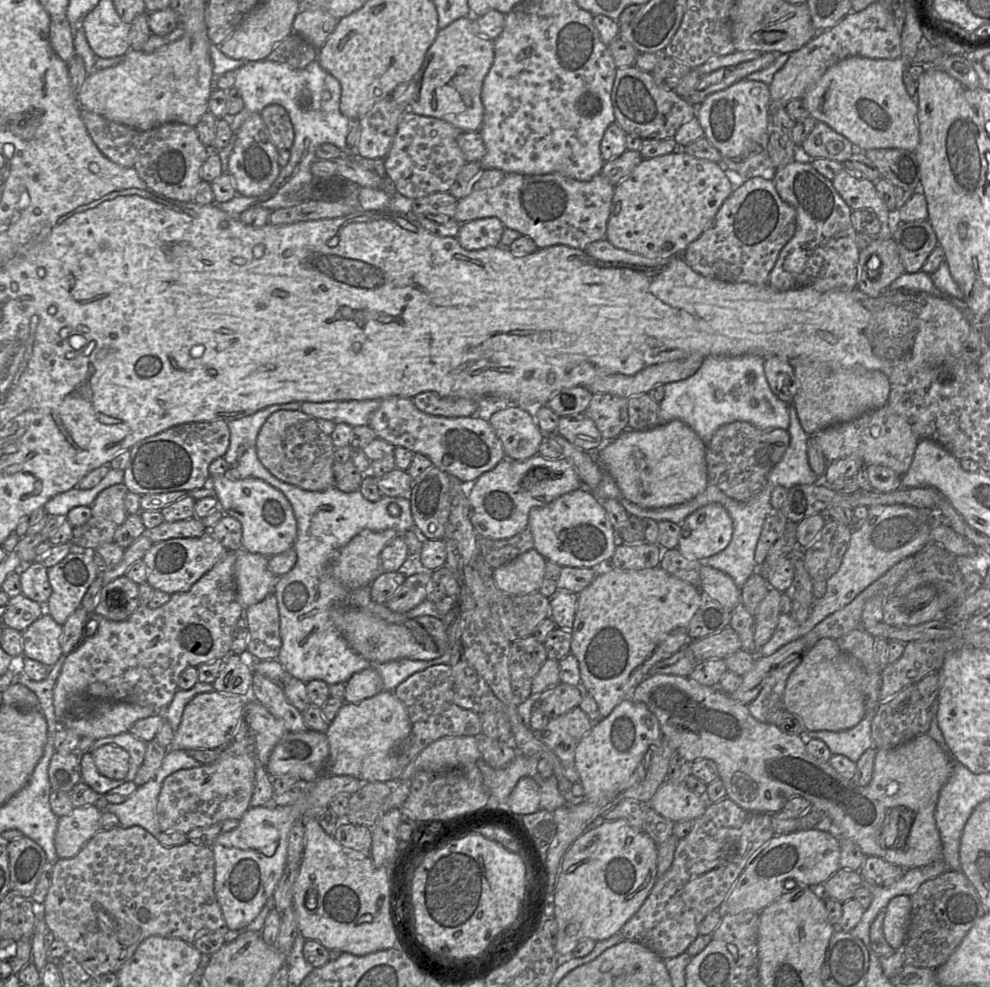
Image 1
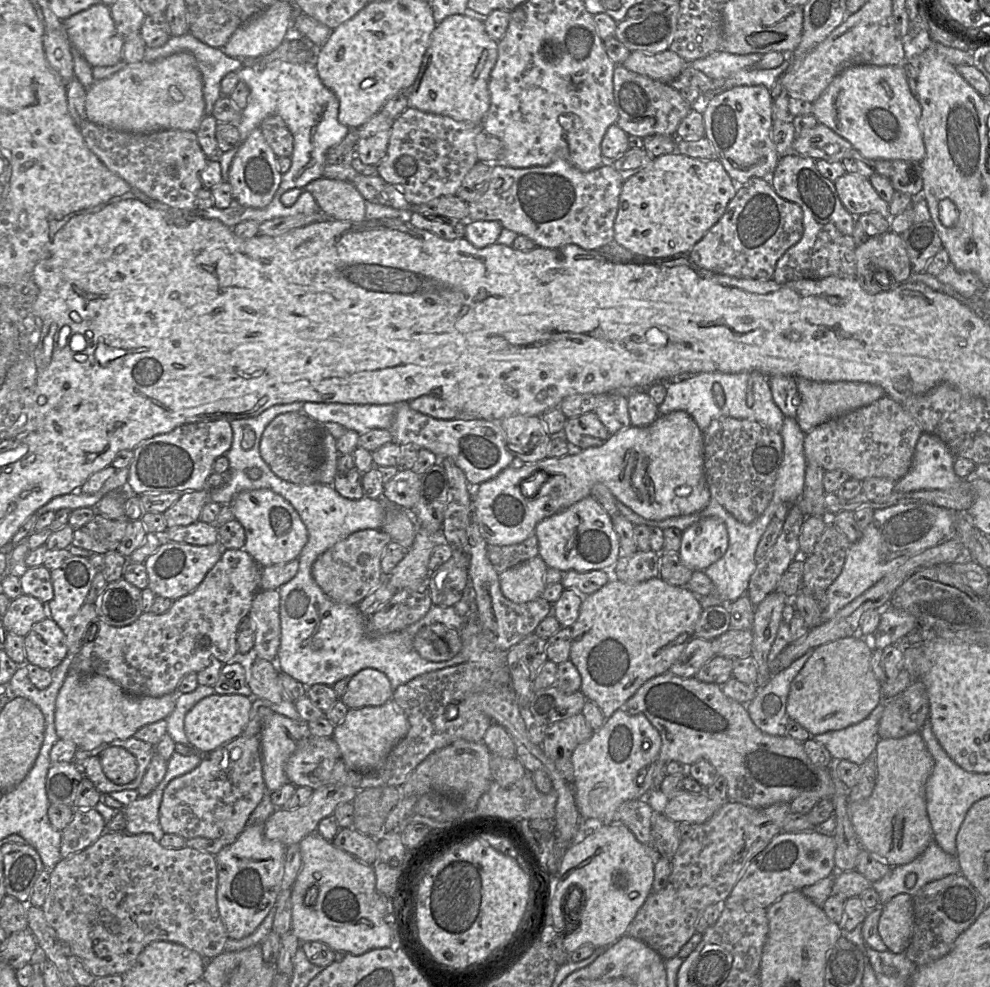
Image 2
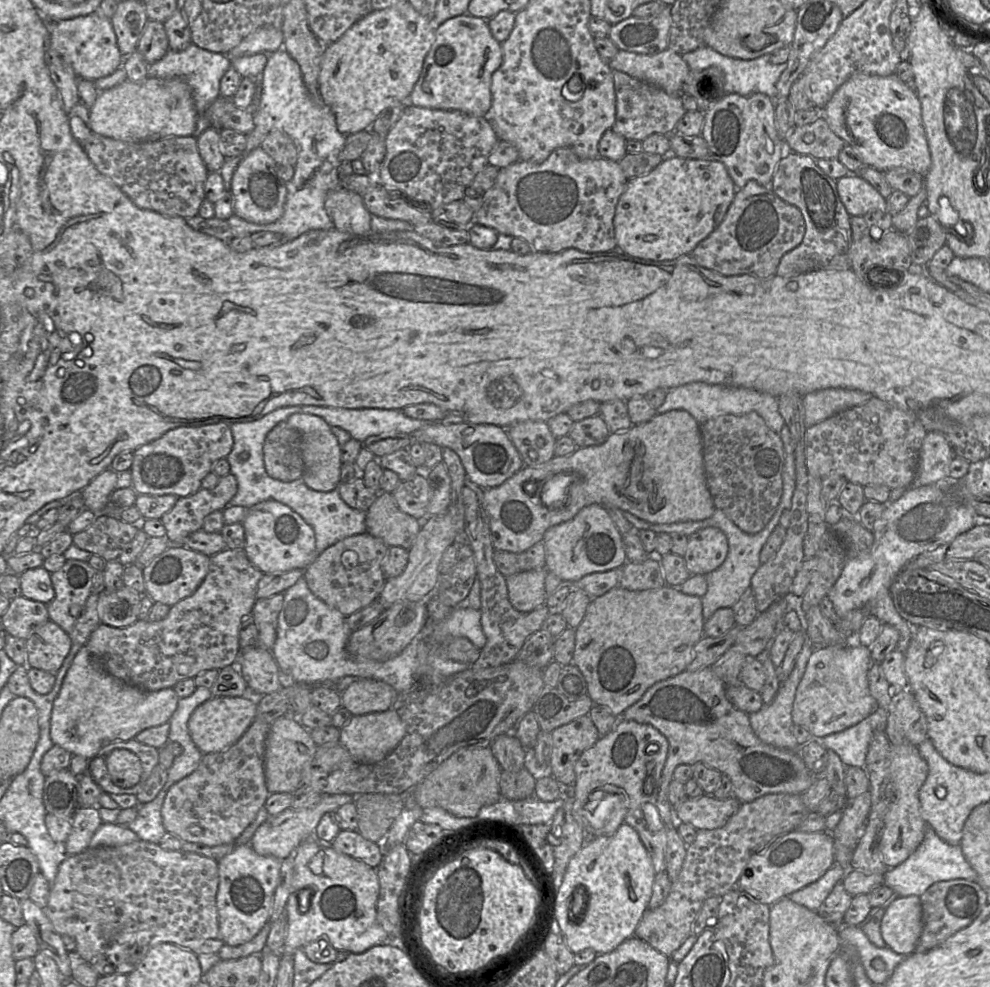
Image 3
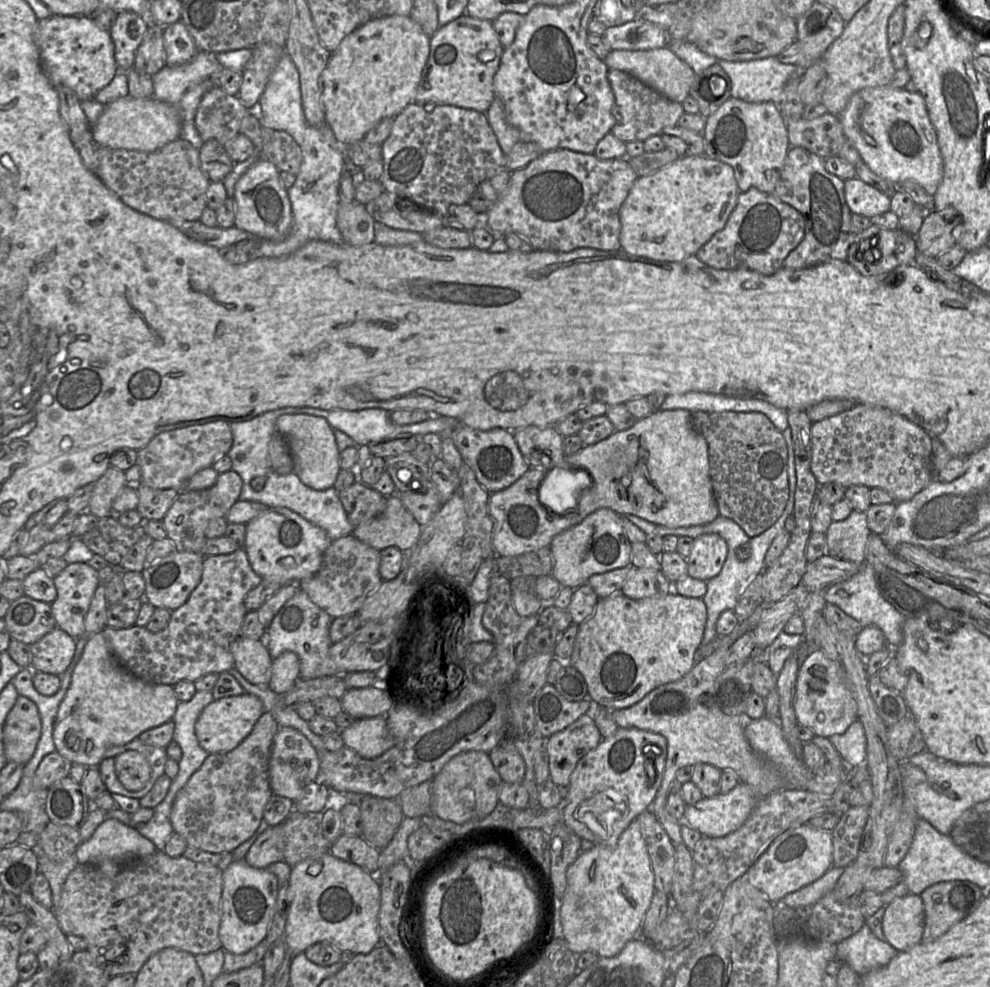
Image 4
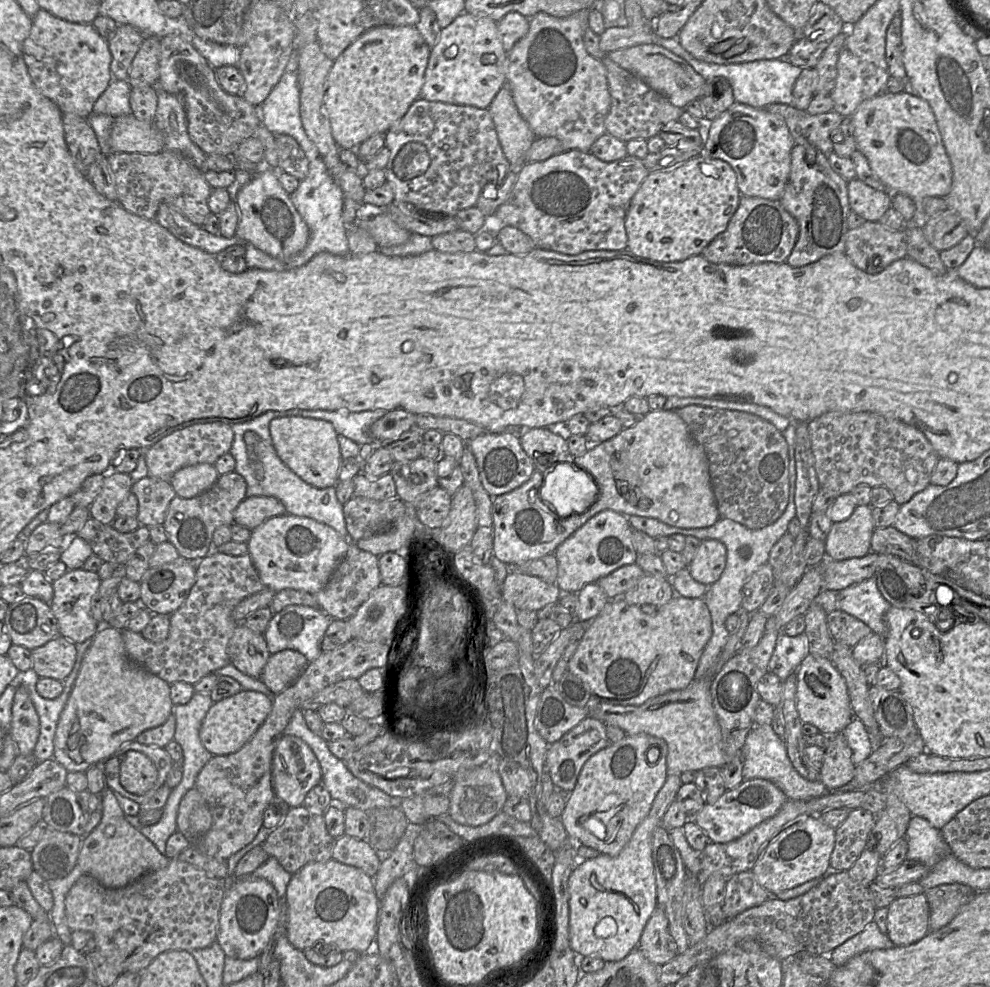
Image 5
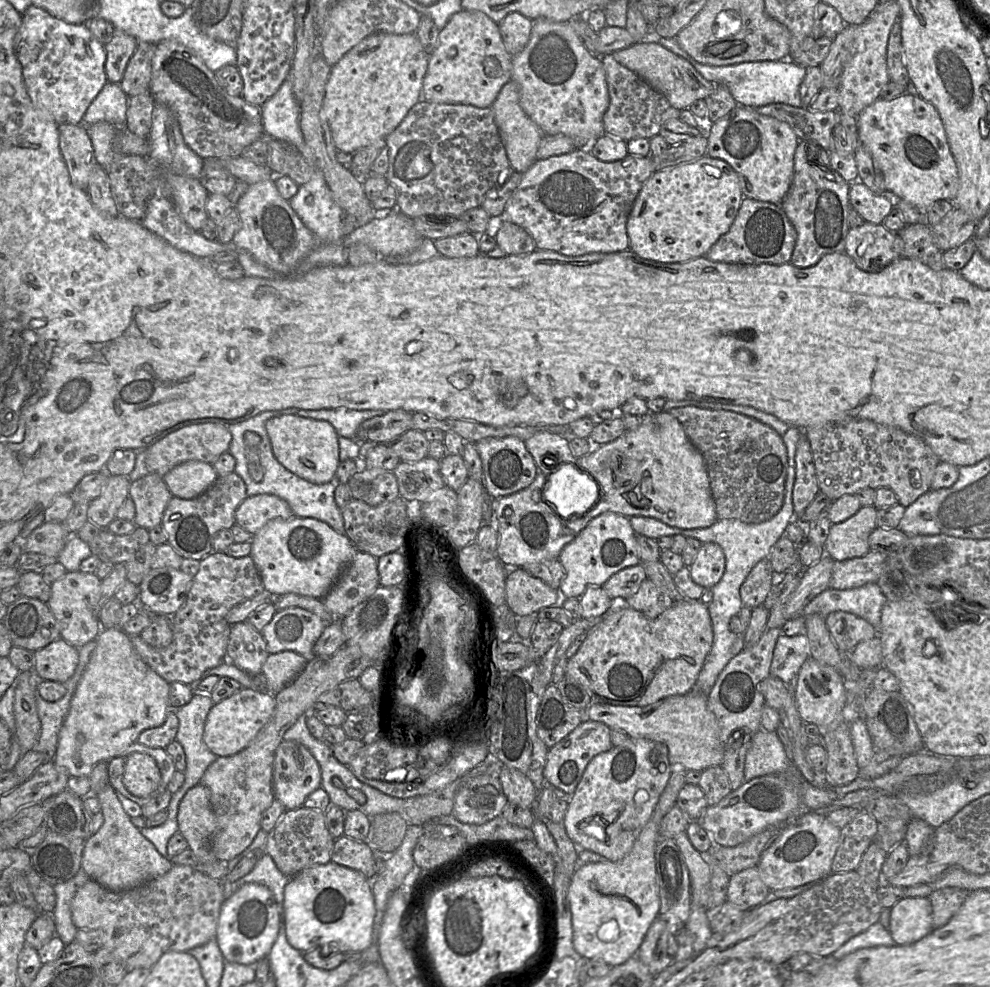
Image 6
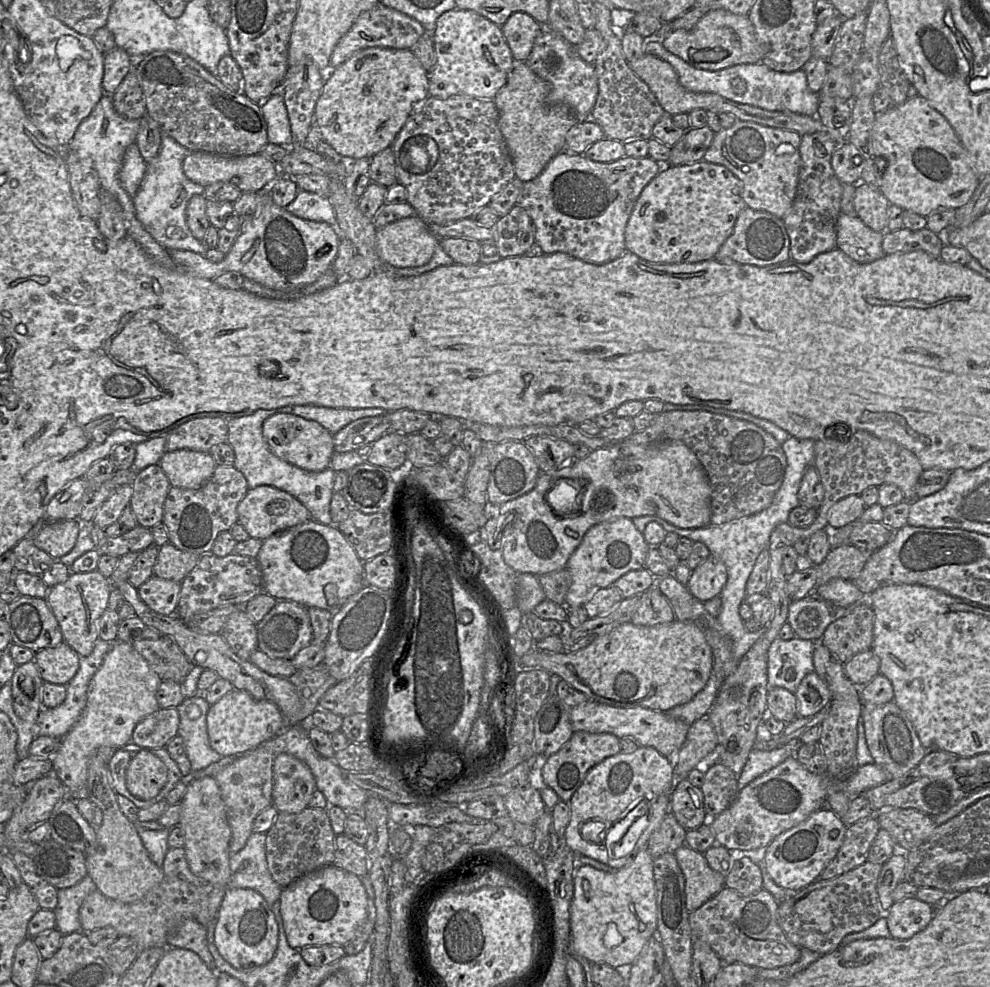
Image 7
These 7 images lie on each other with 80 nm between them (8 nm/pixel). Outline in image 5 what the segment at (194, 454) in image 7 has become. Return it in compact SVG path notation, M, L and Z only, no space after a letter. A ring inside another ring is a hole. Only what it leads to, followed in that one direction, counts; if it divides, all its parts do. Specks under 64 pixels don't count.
M200 463L176 471L170 479L170 484L177 496L193 498L211 488L218 477L213 464Z

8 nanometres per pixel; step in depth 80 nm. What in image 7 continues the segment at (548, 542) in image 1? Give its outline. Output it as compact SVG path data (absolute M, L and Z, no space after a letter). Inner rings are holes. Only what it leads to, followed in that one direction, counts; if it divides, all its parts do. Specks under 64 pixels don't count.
M621 517L589 528L566 565L571 575L571 585L566 593L564 606L584 606L596 590L610 587L629 571L645 568L649 548L643 534L637 530L630 518Z

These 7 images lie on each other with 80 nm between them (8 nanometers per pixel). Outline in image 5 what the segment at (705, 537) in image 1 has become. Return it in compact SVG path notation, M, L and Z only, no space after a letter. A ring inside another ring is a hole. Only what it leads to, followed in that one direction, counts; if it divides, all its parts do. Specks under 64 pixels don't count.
M715 539L701 540L692 561L687 568L694 580L710 586L716 582L726 564L726 547Z

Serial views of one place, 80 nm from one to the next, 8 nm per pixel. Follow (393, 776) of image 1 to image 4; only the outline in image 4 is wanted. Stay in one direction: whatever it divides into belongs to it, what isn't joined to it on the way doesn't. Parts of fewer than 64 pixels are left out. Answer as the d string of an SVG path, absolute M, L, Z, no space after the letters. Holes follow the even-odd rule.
M385 716L356 719L351 726L340 731L344 745L365 759L377 758L395 745L395 738L388 730Z

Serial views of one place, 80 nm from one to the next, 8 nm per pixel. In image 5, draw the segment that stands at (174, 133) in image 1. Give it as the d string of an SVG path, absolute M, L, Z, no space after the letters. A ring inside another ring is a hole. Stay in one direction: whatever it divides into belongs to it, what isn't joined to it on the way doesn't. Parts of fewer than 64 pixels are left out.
M171 150L156 154L116 152L107 155L106 159L114 178L117 202L128 212L155 219L159 205L167 203L198 226L210 213L208 198L212 187L201 170L182 154Z

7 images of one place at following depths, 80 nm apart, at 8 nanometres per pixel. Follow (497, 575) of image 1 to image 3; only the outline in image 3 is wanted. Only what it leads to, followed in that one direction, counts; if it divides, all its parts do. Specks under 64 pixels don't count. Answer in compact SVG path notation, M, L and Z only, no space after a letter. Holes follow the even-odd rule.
M547 569L519 572L506 577L508 598L519 612L531 612L546 604L545 578Z

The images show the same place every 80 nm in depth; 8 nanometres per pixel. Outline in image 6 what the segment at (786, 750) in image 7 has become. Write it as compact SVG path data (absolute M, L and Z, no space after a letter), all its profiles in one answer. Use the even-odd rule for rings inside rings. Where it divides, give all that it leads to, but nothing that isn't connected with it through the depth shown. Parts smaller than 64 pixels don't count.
M760 729L756 732L746 754L744 782L783 771L787 766L788 757L776 731Z

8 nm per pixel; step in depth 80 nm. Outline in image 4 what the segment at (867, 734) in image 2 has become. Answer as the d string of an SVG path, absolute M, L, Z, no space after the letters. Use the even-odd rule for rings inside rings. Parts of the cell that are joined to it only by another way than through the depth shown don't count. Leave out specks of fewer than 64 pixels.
M857 719L842 734L828 738L840 754L846 767L862 764L867 758L867 738L863 724Z

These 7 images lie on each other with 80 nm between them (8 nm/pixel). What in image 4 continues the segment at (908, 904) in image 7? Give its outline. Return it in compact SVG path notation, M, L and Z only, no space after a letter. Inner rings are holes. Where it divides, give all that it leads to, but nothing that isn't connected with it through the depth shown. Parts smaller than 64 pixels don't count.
M920 895L895 898L885 906L882 929L886 941L898 952L904 952L922 940L925 925L924 904Z

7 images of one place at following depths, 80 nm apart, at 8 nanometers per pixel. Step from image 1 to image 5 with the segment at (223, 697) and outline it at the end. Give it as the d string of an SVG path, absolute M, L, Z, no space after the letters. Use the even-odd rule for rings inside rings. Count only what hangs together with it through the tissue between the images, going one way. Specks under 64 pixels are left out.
M242 689L237 694L212 704L200 728L200 740L213 756L235 753L252 738L272 707L271 697L261 692Z

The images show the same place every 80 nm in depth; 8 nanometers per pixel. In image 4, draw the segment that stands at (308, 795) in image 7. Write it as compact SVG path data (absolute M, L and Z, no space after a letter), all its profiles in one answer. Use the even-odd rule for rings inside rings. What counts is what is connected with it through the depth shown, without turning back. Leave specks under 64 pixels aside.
M279 727L271 749L269 782L273 794L299 800L310 783L315 782L319 773L319 756L311 742L292 727Z

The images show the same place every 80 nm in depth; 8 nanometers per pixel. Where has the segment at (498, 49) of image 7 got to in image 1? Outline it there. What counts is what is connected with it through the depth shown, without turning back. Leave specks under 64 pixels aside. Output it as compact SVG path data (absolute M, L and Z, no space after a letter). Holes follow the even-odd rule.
M462 17L443 29L439 29L436 38L425 54L421 68L414 76L416 83L409 110L422 116L444 120L461 132L479 131L484 115L482 102L483 80L494 61L493 41L479 35L473 17Z

